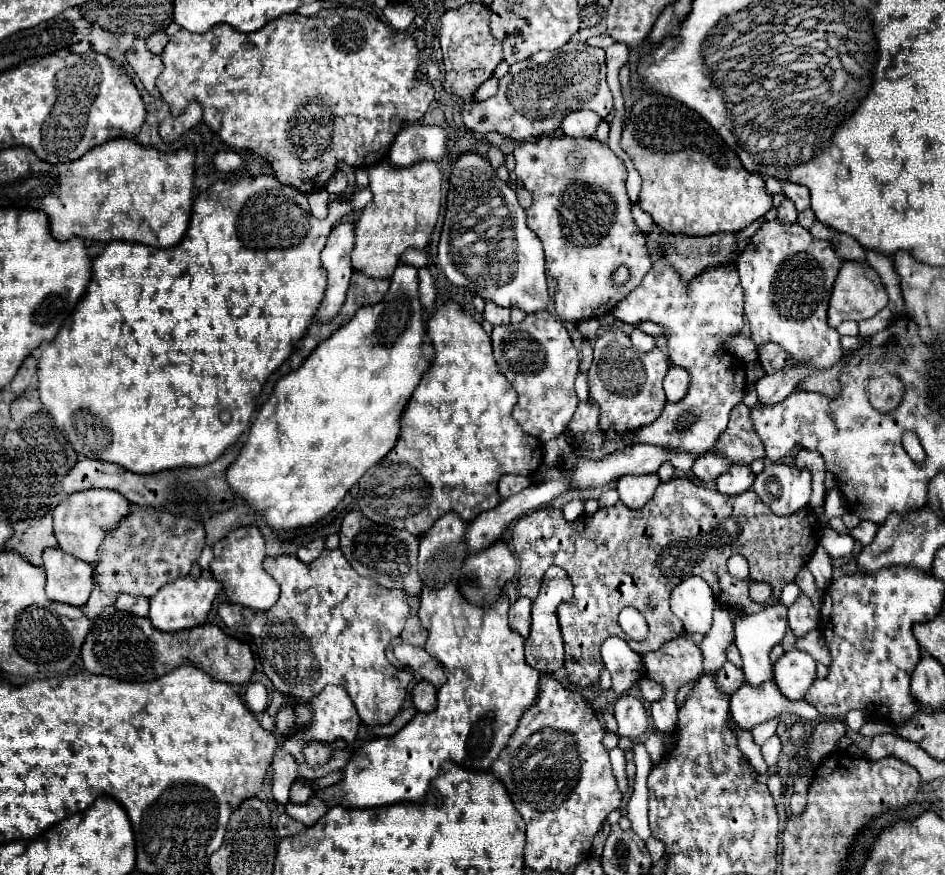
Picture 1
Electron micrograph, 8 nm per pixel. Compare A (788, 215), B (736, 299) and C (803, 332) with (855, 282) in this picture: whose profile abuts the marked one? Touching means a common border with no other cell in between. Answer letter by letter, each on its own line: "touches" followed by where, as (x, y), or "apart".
A: apart
B: apart
C: touches (830, 297)

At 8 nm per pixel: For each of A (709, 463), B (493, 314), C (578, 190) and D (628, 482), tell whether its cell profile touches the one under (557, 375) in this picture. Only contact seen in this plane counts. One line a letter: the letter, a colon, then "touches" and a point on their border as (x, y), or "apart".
A: apart
B: touches (502, 324)
C: touches (562, 320)
D: apart

